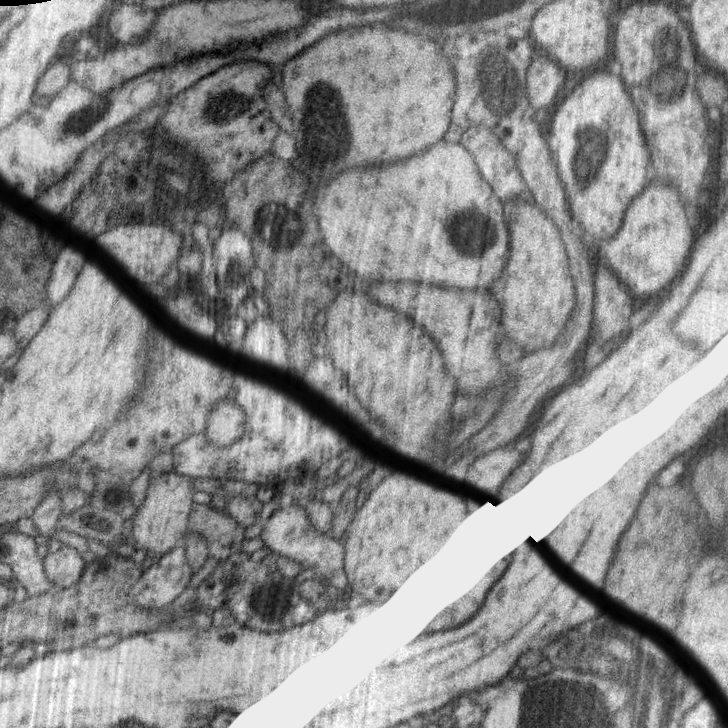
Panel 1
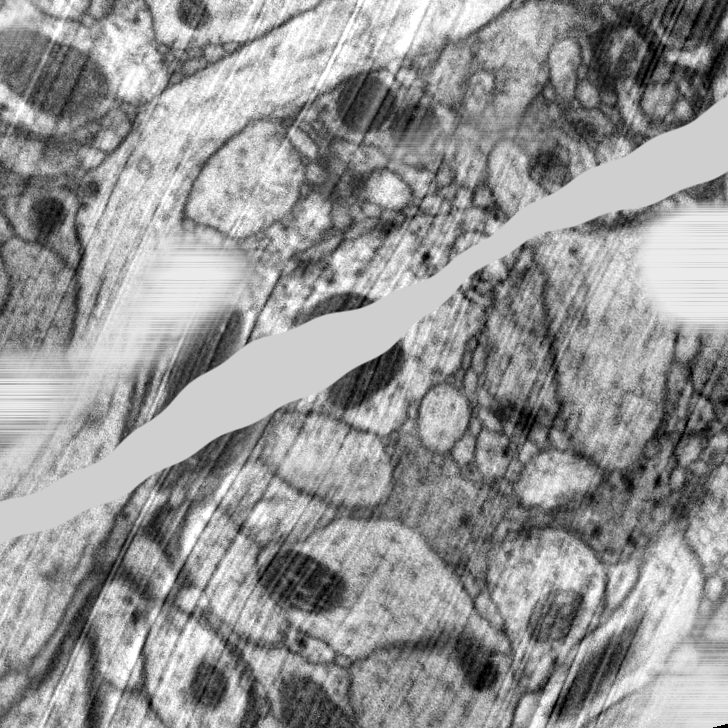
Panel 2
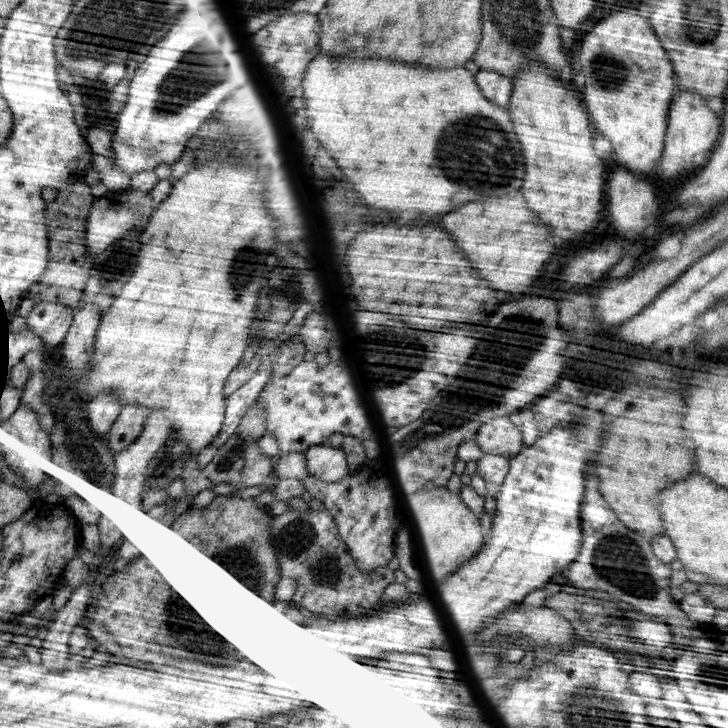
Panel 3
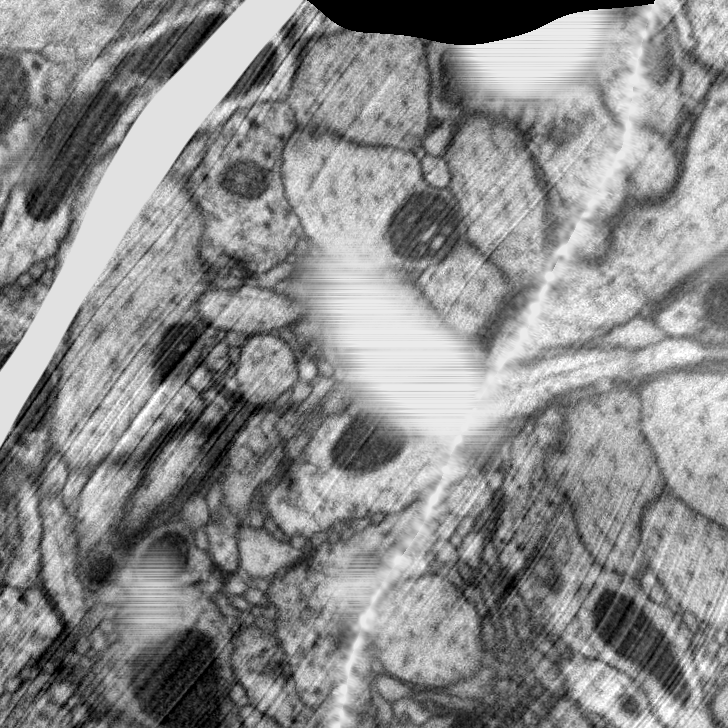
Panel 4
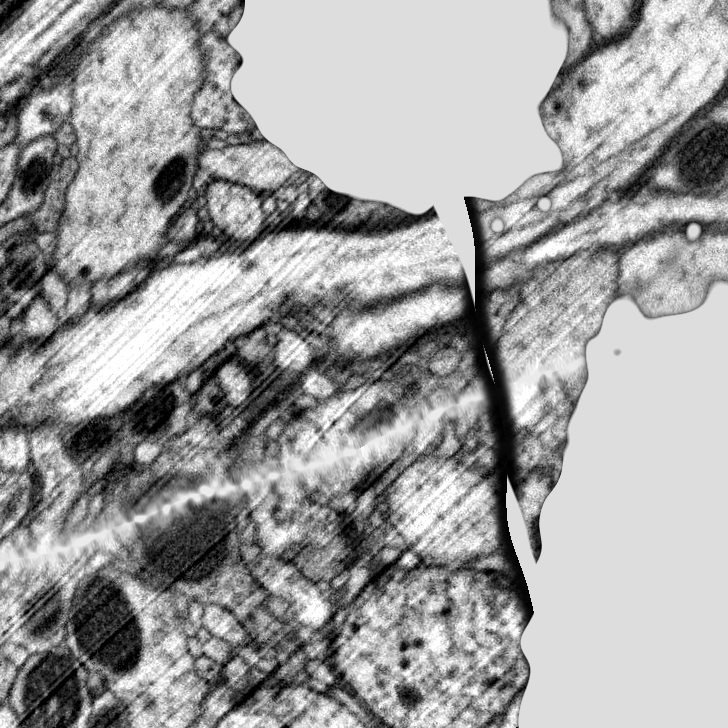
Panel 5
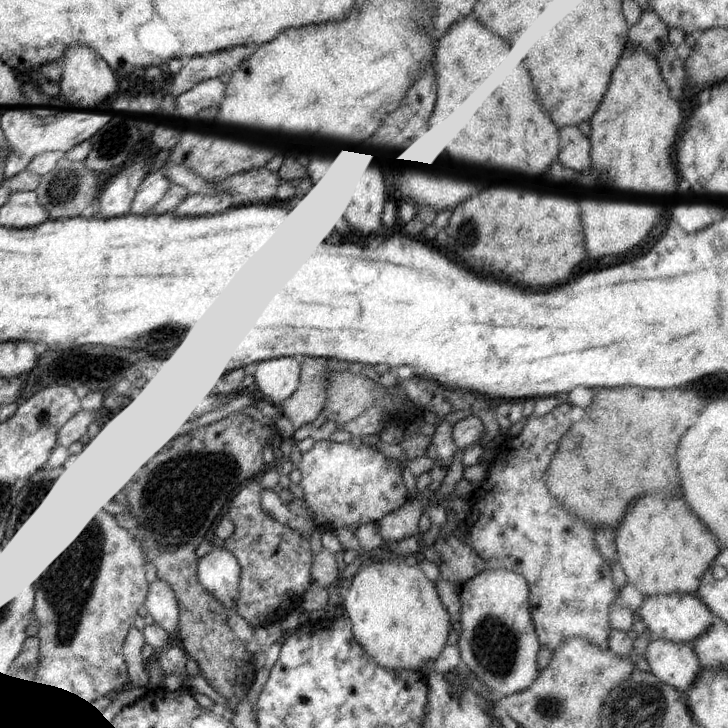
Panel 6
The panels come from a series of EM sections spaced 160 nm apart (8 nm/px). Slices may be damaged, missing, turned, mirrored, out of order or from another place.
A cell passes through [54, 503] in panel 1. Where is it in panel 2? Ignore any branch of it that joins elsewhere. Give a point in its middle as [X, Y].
[611, 153]

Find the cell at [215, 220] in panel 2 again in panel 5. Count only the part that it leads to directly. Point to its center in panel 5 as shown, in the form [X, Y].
[448, 514]

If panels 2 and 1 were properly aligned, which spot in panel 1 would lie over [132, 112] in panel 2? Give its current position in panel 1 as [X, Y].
[521, 682]

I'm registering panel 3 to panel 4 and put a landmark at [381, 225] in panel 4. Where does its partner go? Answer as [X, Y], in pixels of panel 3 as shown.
[418, 139]

